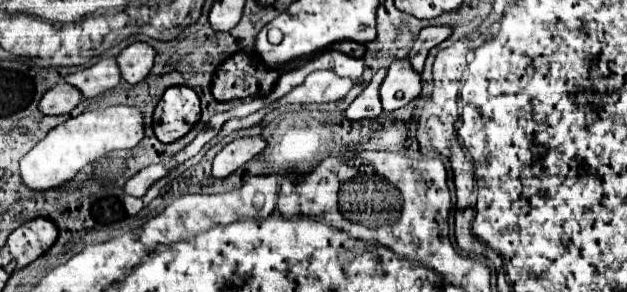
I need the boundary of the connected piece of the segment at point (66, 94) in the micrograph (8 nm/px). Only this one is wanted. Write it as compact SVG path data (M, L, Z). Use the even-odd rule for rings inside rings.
M59 82L39 102L39 110L43 114L69 114L81 100L79 90L73 90L71 84Z

